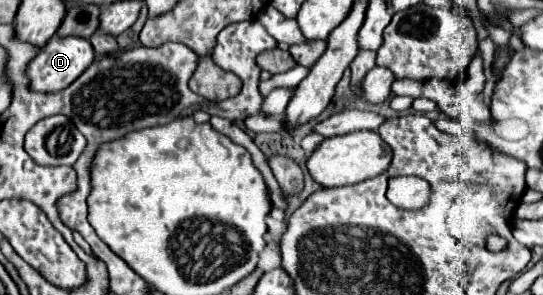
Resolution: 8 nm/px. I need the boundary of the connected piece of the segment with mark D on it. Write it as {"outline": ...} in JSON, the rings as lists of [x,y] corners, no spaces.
{"outline":[[[54,36],[42,50],[40,54],[30,62],[26,74],[30,78],[30,86],[36,92],[56,92],[64,90],[64,86],[70,86],[94,60],[94,50],[86,38],[78,36]]]}

